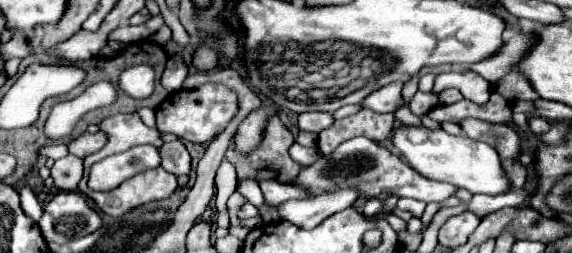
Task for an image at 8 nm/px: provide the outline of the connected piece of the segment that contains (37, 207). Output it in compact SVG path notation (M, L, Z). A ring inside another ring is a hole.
M27 182L20 188L19 192L24 213L37 223L43 214L43 208L36 194Z

